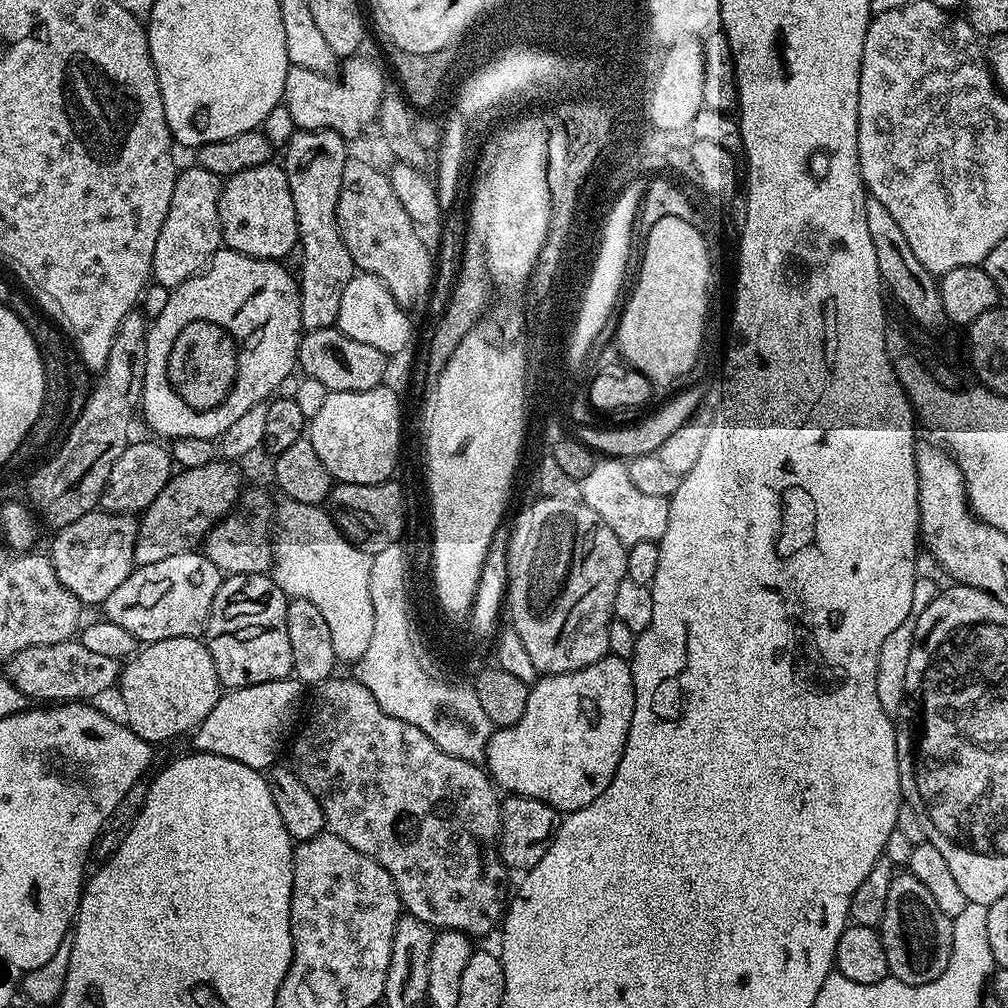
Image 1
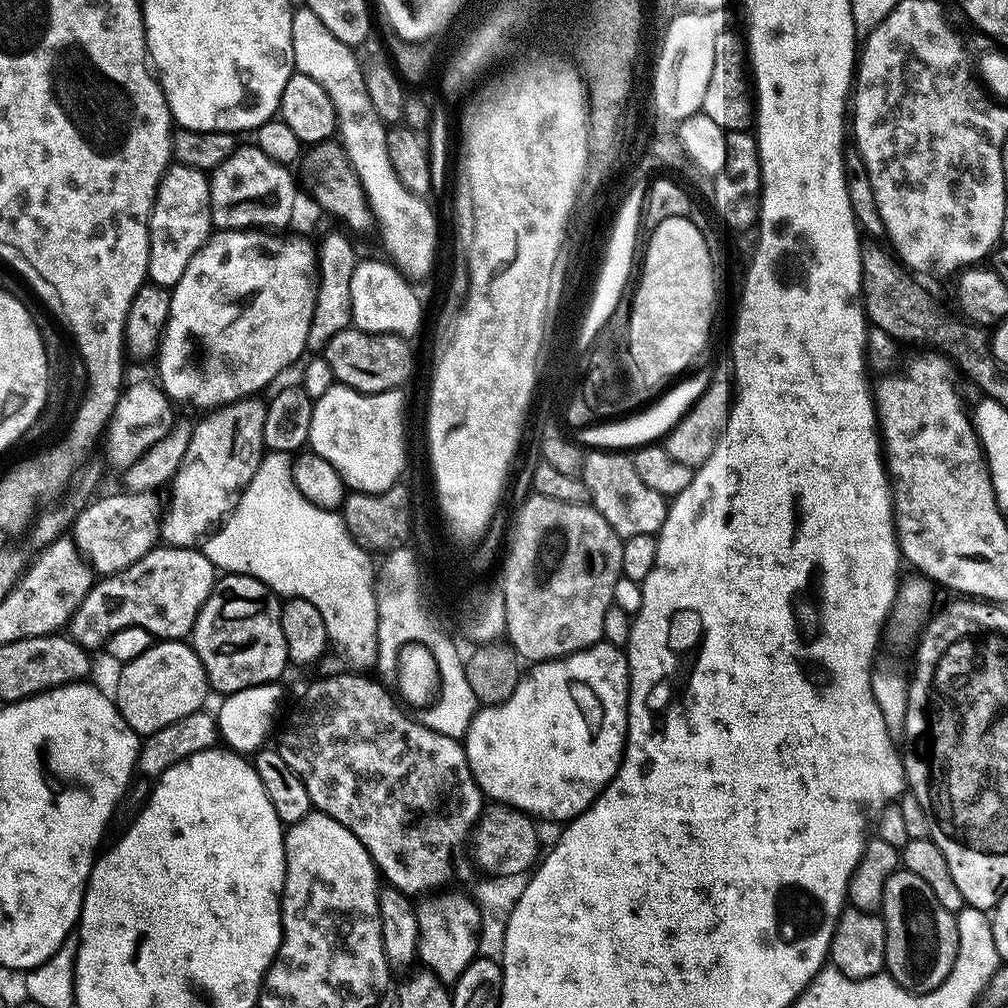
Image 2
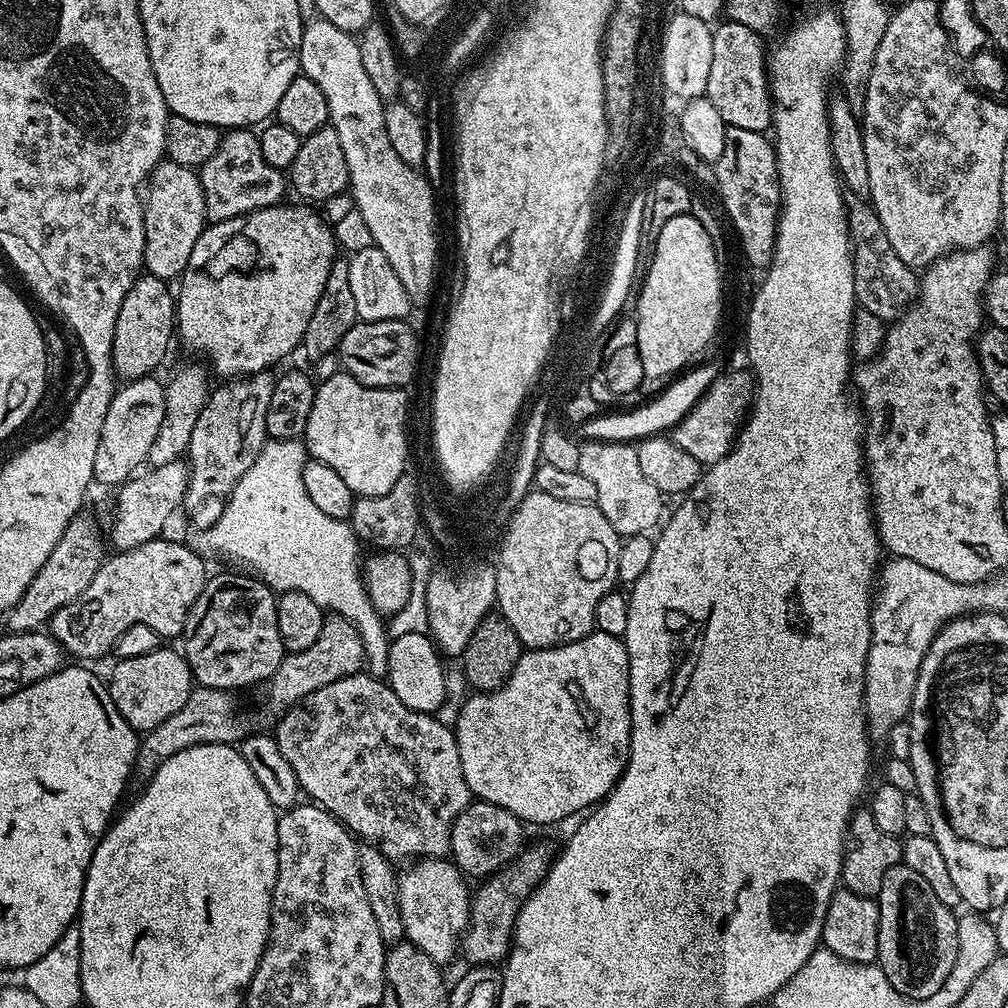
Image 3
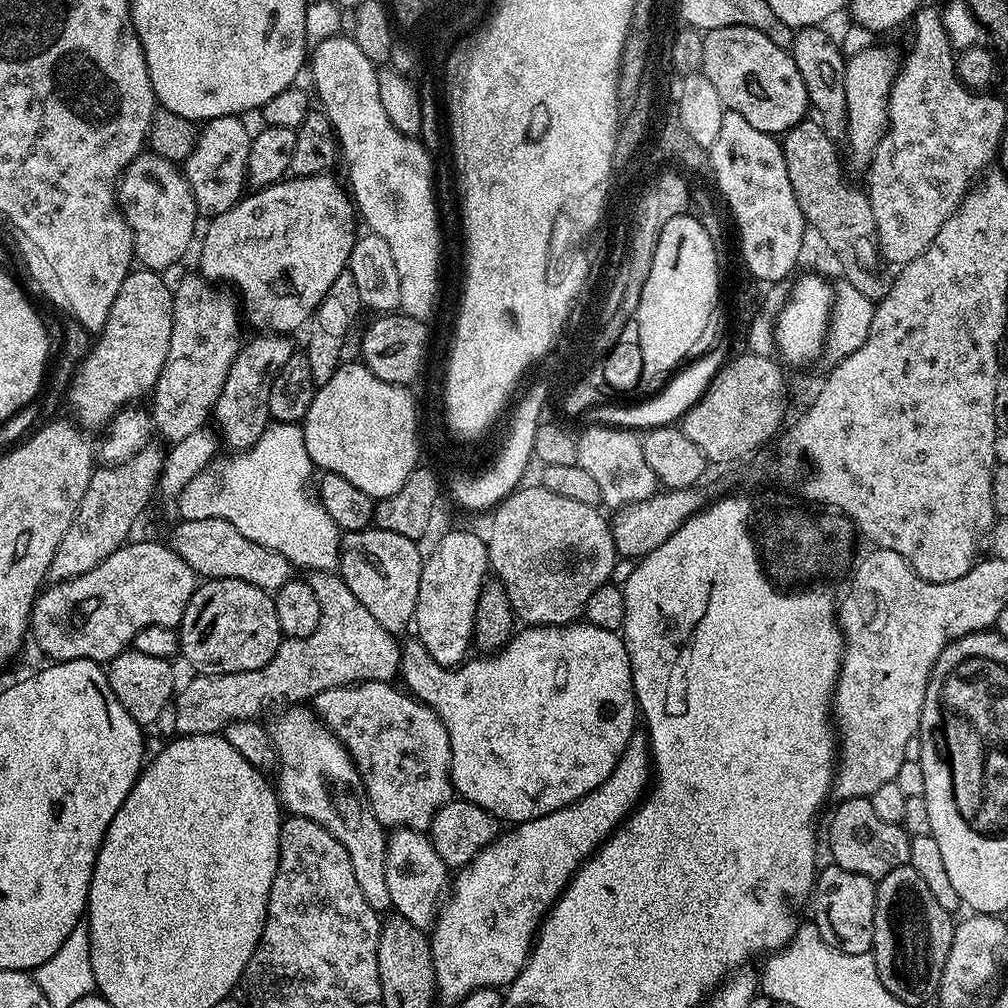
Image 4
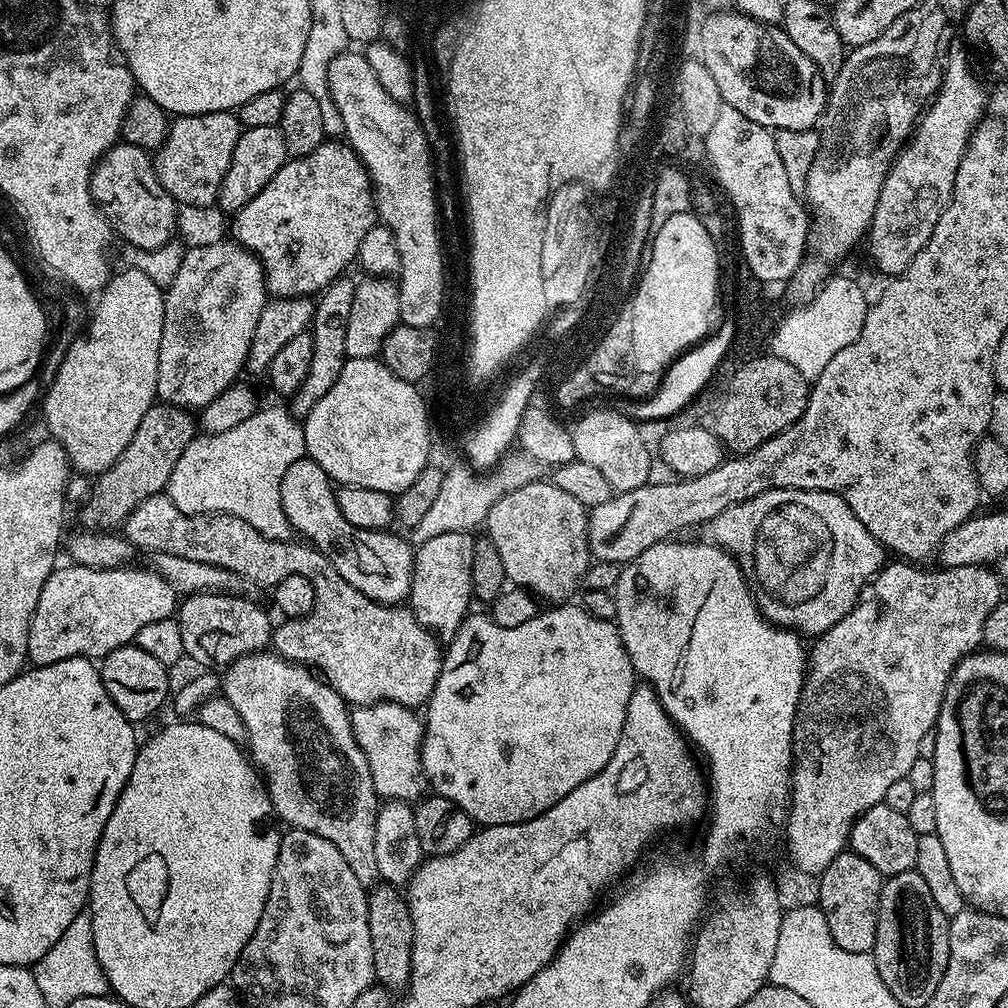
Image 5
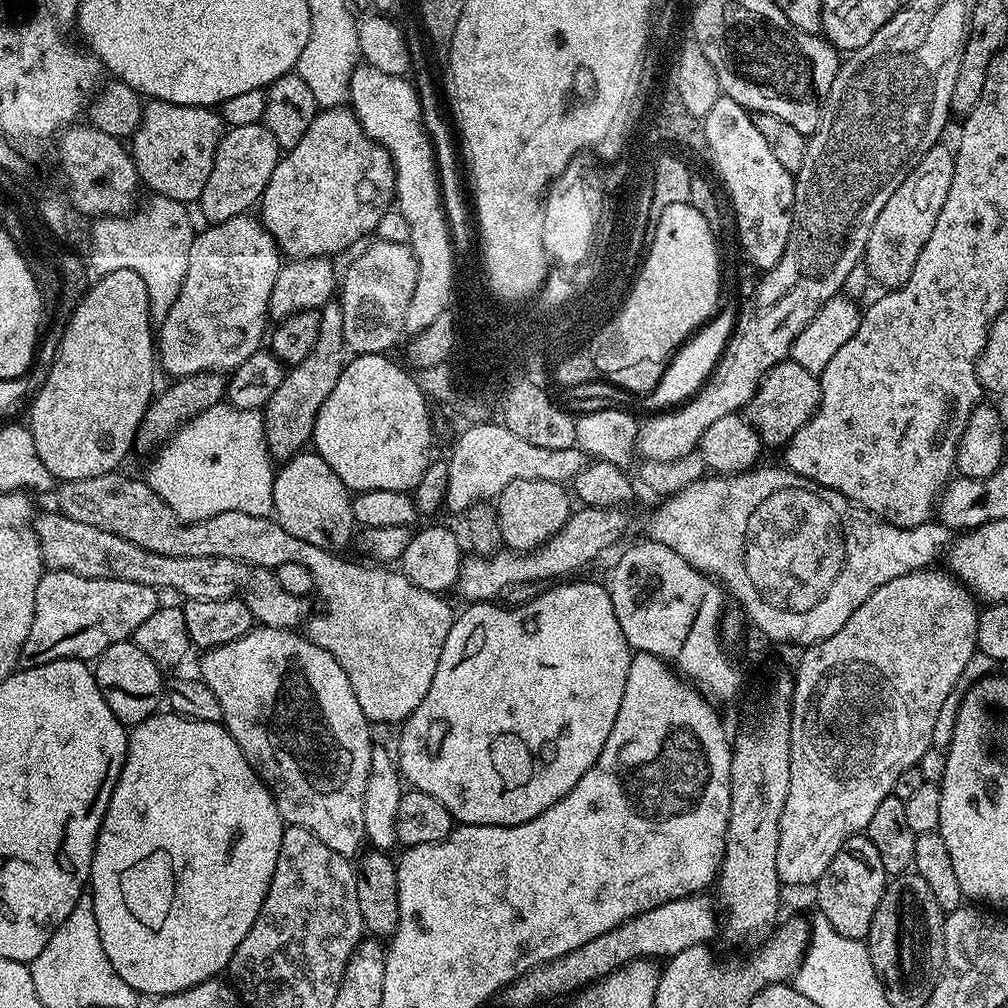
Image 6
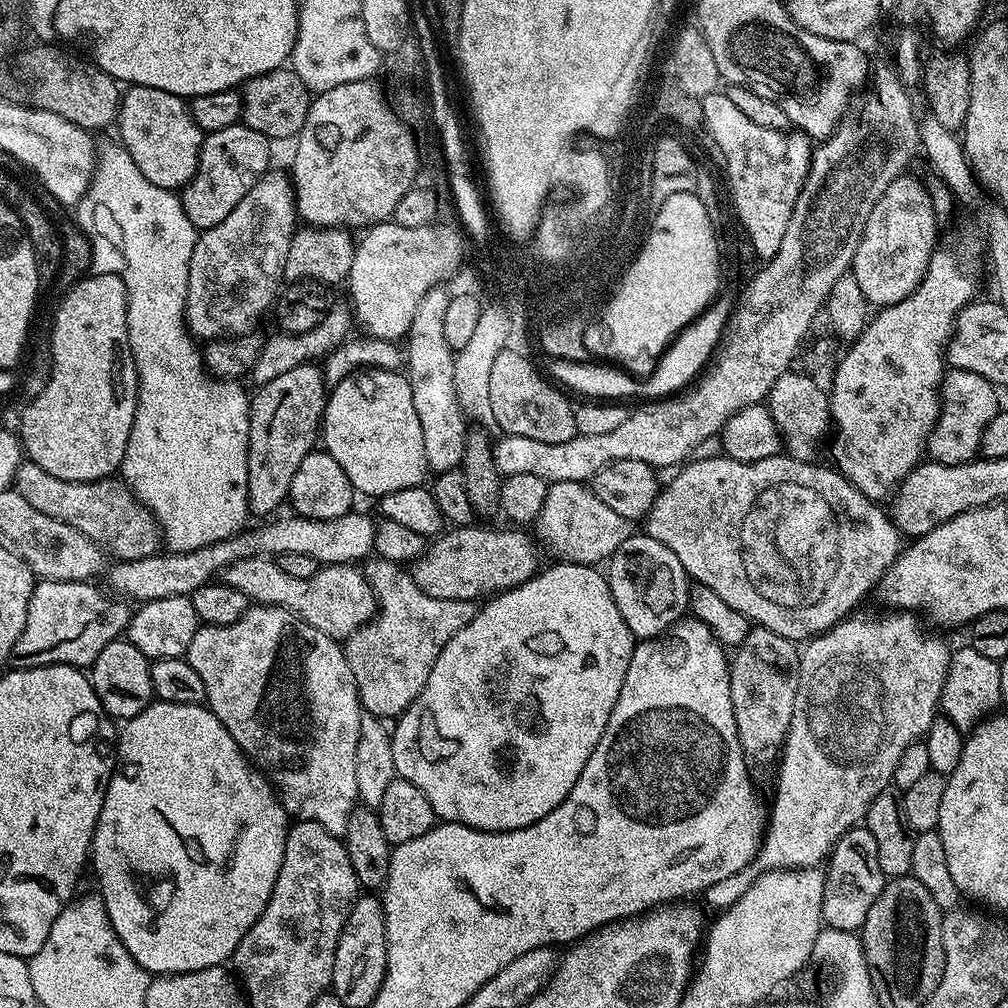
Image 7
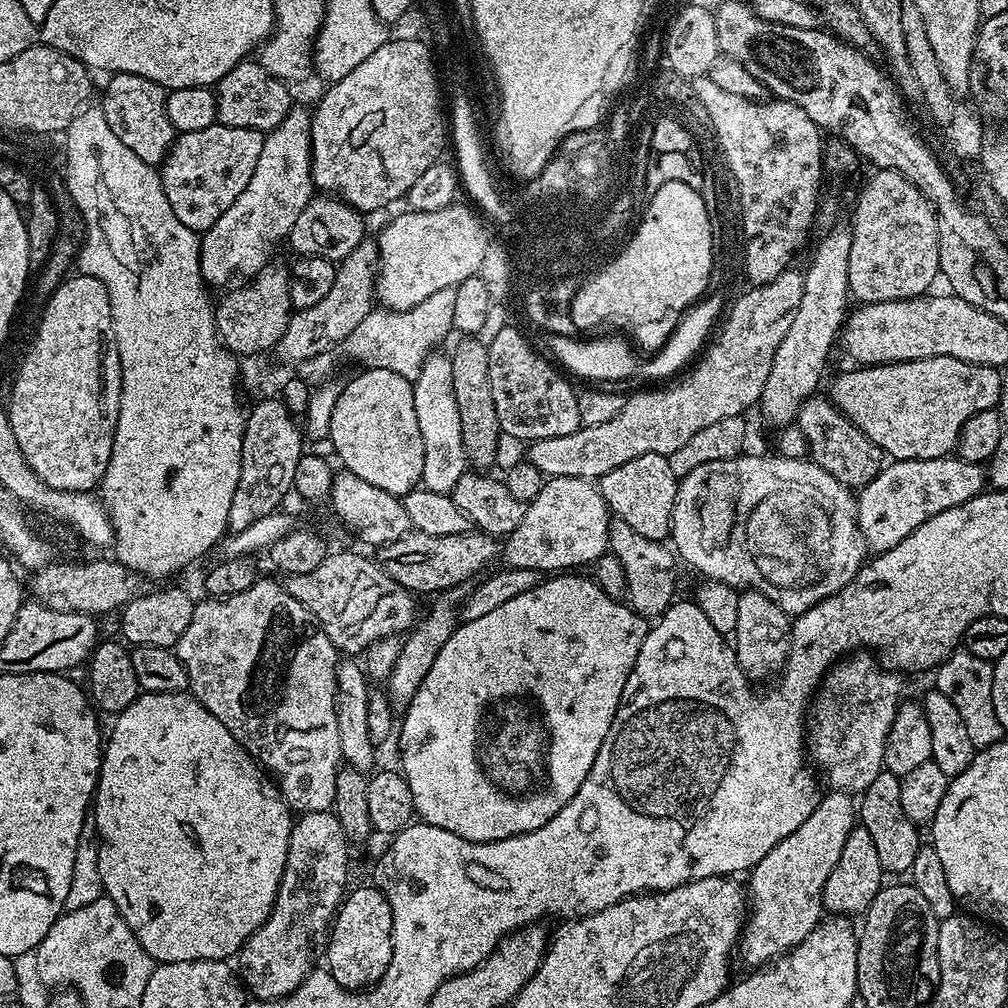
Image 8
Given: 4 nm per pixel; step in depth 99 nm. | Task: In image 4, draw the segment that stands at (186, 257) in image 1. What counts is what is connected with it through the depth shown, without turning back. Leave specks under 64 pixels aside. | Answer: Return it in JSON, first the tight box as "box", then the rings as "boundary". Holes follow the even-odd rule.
{"box":[116,150,198,269],"boundary":[[[145,150],[126,166],[116,185],[116,202],[132,231],[132,251],[145,269],[172,268],[188,252],[196,232],[198,213],[194,194],[177,165]]]}

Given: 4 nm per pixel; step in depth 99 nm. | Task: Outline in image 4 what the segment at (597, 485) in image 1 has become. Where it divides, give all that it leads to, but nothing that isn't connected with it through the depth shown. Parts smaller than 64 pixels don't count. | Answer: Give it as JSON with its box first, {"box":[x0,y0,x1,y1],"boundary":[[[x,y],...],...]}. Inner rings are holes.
{"box":[576,423,658,510],"boundary":[[[593,423],[591,427],[576,436],[578,450],[576,464],[595,479],[598,489],[601,490],[600,504],[605,509],[619,510],[625,508],[627,504],[642,502],[655,496],[658,481],[649,463],[646,462],[641,437],[631,428],[613,428],[598,423]]]}

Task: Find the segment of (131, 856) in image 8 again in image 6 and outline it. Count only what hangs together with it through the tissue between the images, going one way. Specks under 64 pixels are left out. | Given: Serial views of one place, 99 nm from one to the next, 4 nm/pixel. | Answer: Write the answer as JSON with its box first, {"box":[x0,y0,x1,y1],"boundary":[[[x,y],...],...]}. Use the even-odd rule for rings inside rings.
{"box":[90,710,285,998],"boundary":[[[161,710],[155,716],[146,718],[140,724],[135,725],[128,734],[128,759],[125,760],[122,766],[122,774],[110,794],[110,802],[106,806],[102,826],[98,830],[90,877],[90,895],[94,906],[94,918],[98,918],[98,938],[102,938],[102,948],[106,950],[106,956],[110,958],[110,964],[114,966],[118,976],[144,998],[148,998],[148,996],[159,998],[178,994],[190,990],[207,980],[219,977],[227,969],[228,963],[234,958],[234,950],[238,950],[238,946],[242,946],[242,938],[246,938],[246,934],[250,934],[250,926],[254,926],[254,918],[258,918],[258,910],[262,910],[262,902],[266,902],[266,894],[270,890],[270,878],[274,878],[274,866],[278,862],[278,846],[282,846],[282,834],[285,827],[284,819],[278,814],[278,806],[272,796],[272,789],[260,779],[257,772],[250,766],[250,762],[242,754],[238,742],[234,742],[234,738],[229,734],[223,723],[215,724],[209,720],[191,720],[189,716],[179,715],[171,710]]]}

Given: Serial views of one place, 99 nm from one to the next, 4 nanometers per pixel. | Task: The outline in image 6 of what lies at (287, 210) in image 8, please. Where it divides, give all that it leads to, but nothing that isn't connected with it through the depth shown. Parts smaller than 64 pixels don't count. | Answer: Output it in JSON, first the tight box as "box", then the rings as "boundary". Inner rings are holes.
{"box":[158,214,282,378],"boundary":[[[245,214],[205,229],[205,232],[197,231],[192,240],[182,290],[178,290],[174,306],[170,306],[158,326],[158,364],[172,378],[193,376],[199,372],[231,373],[232,369],[242,366],[250,354],[261,351],[263,344],[260,343],[263,340],[265,343],[266,329],[270,324],[270,290],[274,290],[274,278],[278,278],[282,253],[266,230],[264,221]]]}

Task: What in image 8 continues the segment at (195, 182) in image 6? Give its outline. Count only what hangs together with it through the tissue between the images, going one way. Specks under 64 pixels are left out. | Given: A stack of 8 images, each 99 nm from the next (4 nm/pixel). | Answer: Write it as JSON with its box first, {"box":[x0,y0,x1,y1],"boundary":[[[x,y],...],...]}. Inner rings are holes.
{"box":[102,72,174,166],"boundary":[[[114,72],[107,77],[108,85],[104,88],[104,104],[102,111],[106,118],[106,126],[114,130],[114,135],[122,141],[142,162],[153,166],[164,163],[168,147],[174,139],[174,129],[168,121],[168,97],[166,89],[158,82],[150,82],[150,78],[142,78],[138,74]]]}

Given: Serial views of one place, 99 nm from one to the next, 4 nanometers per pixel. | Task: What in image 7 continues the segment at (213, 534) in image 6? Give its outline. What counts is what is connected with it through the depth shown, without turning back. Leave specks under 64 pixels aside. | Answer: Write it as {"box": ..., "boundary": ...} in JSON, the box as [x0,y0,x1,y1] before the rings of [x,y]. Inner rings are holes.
{"box":[14,459,477,717],"boundary":[[[25,459],[17,468],[14,491],[22,494],[34,510],[42,510],[42,514],[50,514],[50,518],[58,518],[58,522],[66,522],[66,526],[74,526],[74,530],[86,534],[86,538],[93,540],[98,547],[107,549],[111,555],[113,552],[117,561],[141,560],[161,551],[160,525],[152,517],[152,511],[136,499],[123,479],[66,482],[62,478],[54,478],[54,474],[46,474],[46,470],[33,460]],[[372,558],[363,565],[364,576],[376,597],[376,614],[343,645],[350,670],[356,679],[360,702],[367,715],[399,717],[418,698],[430,678],[438,654],[474,619],[477,601],[430,598],[414,582],[411,571],[395,560]]]}

